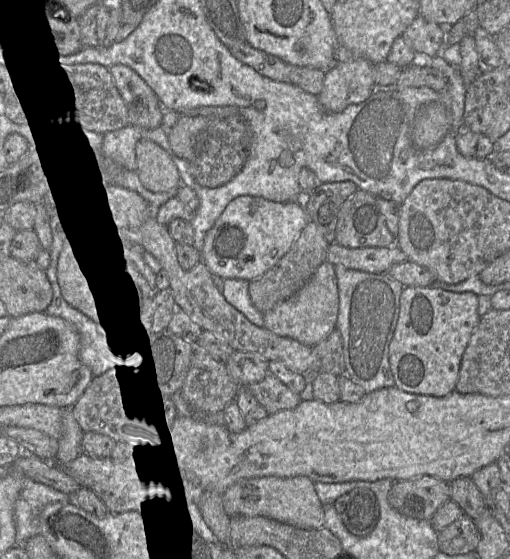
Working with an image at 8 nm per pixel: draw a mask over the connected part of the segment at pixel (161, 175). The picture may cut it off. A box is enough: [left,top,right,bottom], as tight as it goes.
[135,139,183,192]

